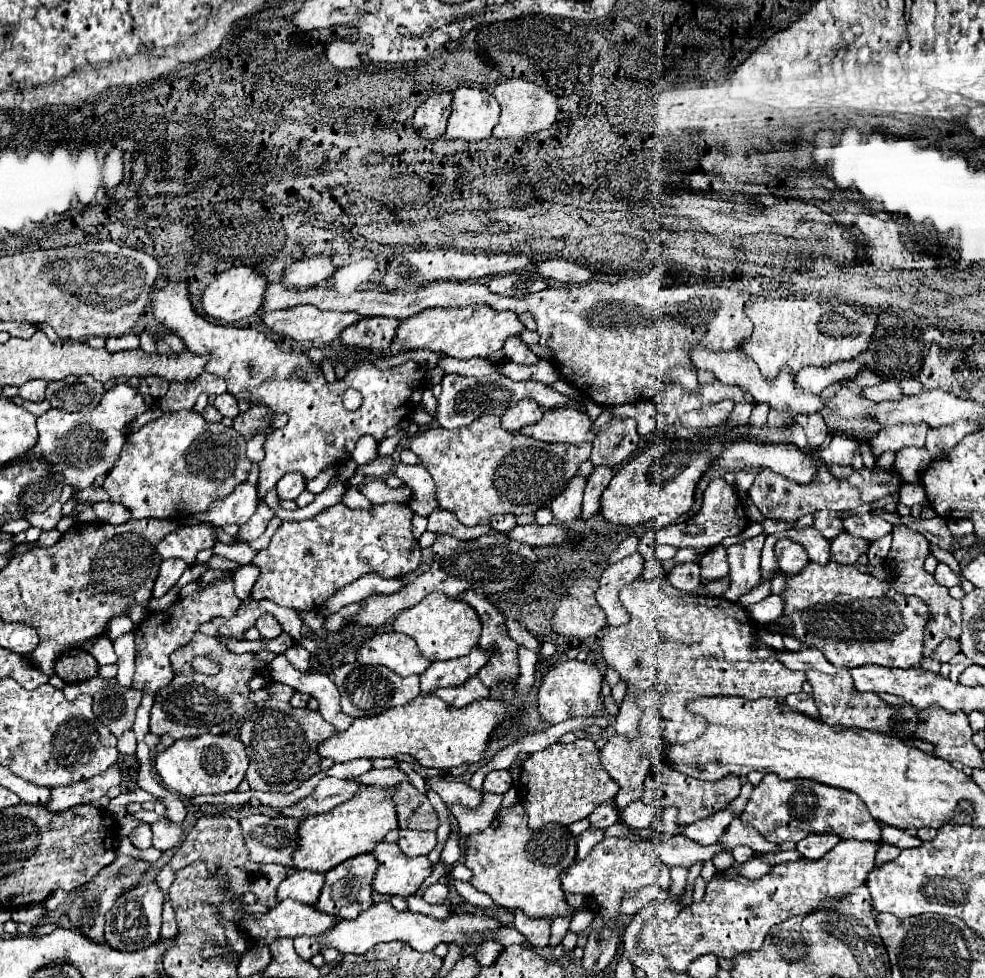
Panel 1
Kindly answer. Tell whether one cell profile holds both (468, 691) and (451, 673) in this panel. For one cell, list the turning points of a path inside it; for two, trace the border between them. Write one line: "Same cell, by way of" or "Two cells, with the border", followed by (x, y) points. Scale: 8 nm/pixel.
Two cells, with the border (433, 694), (435, 690), (441, 688), (452, 688), (461, 686), (463, 682), (466, 682), (469, 678), (472, 678), (473, 676), (477, 675)

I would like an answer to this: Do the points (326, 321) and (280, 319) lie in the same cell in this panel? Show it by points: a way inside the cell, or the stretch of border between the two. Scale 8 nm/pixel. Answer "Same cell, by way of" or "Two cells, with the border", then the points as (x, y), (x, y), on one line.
Same cell, by way of (293, 318)

